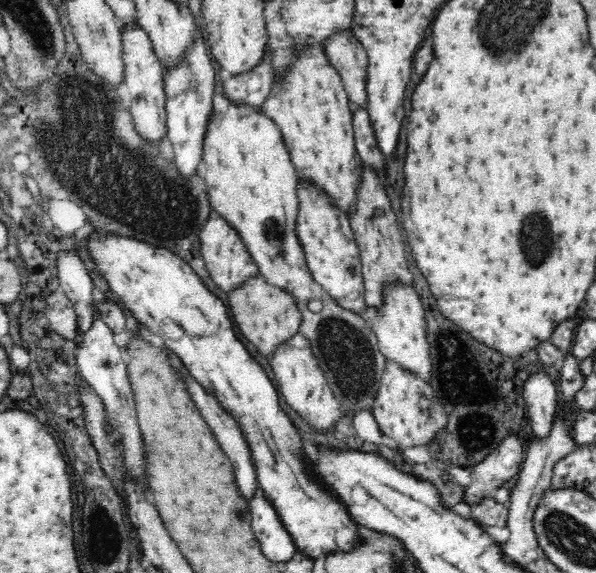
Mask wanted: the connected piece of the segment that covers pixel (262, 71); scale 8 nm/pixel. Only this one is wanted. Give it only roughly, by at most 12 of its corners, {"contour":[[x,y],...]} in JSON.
{"contour":[[267,45],[263,61],[222,85],[235,105],[262,109],[274,83]]}

